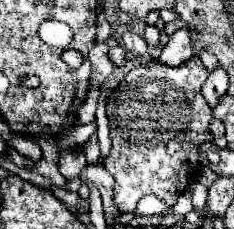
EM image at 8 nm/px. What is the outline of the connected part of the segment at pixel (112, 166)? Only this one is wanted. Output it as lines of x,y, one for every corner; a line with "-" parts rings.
190,58
184,66
172,68
162,62
140,64
126,74
126,78
110,92
106,112
110,120
110,136
112,150
104,160
104,168
114,176
114,204
120,212
134,212
136,204
142,196
154,194
164,204
174,206
186,186
194,180
190,162
198,158
198,148
204,142
214,142
214,136
208,130
212,120
212,108
200,94
204,80
208,78
208,70
200,62
200,58

